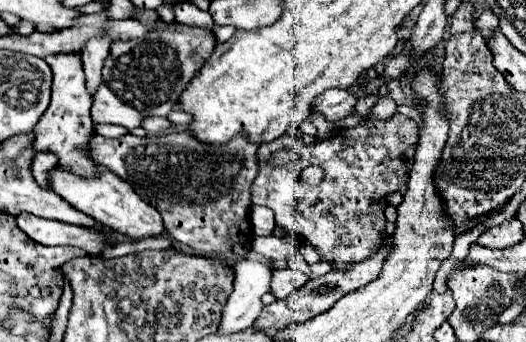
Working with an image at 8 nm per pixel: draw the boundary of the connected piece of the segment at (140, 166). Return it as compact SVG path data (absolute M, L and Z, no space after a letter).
M177 132L177 134L165 134L165 136L145 136L137 138L133 134L121 136L117 140L103 138L99 134L91 136L89 140L89 154L99 164L111 168L121 180L129 182L133 190L151 204L163 218L165 232L179 244L189 246L195 254L203 256L225 256L233 250L235 244L251 246L253 242L253 230L249 224L249 188L257 174L257 162L255 162L255 148L249 142L243 142L243 138L235 138L235 142L229 142L227 146L203 146L201 142L195 142L191 132Z

